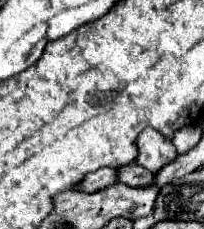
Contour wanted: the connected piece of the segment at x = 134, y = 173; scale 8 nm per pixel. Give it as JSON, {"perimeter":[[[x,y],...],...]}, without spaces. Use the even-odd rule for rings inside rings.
{"perimeter":[[[130,163],[130,165],[124,165],[120,167],[120,181],[126,183],[126,185],[132,185],[132,187],[146,187],[146,185],[152,185],[154,183],[154,173],[146,171],[144,167],[136,165],[136,163]]]}

